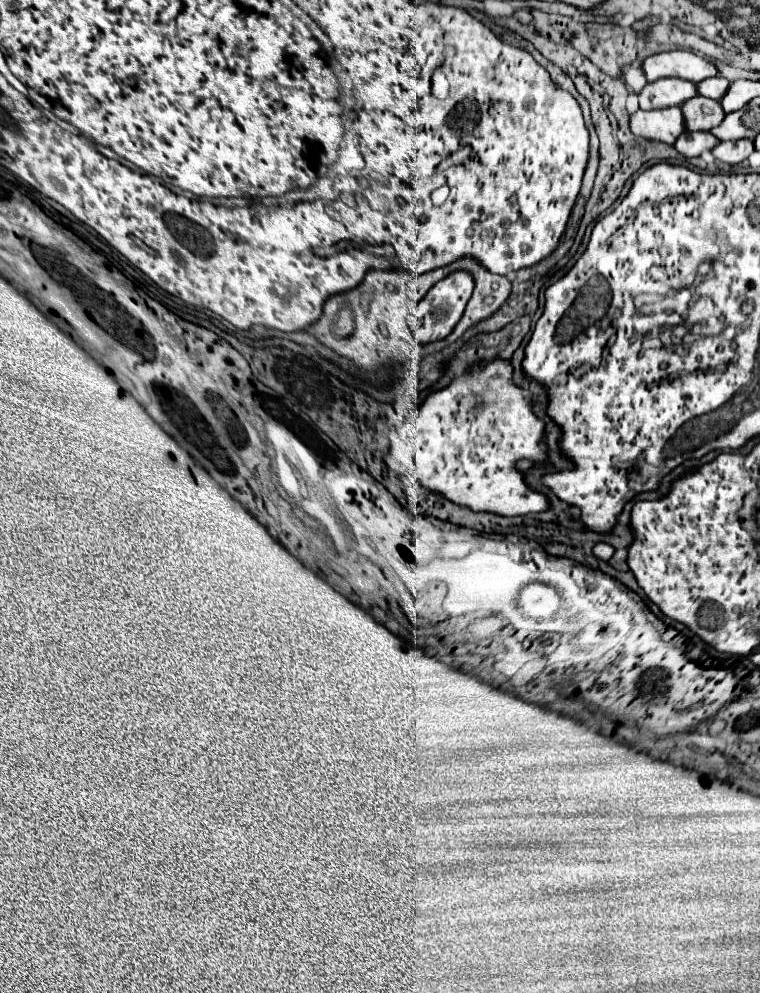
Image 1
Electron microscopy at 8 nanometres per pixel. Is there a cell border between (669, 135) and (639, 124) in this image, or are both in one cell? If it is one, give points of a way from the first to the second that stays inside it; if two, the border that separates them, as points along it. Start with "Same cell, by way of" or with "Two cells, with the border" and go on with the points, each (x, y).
Same cell, by way of (654, 133)

